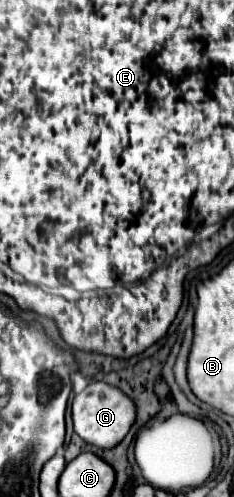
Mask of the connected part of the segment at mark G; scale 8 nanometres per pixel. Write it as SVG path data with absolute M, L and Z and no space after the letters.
M91 382L81 394L75 394L73 398L73 426L75 432L89 444L95 444L99 448L113 448L117 446L129 432L129 428L135 424L135 402L121 392L119 388L107 384L107 382Z

